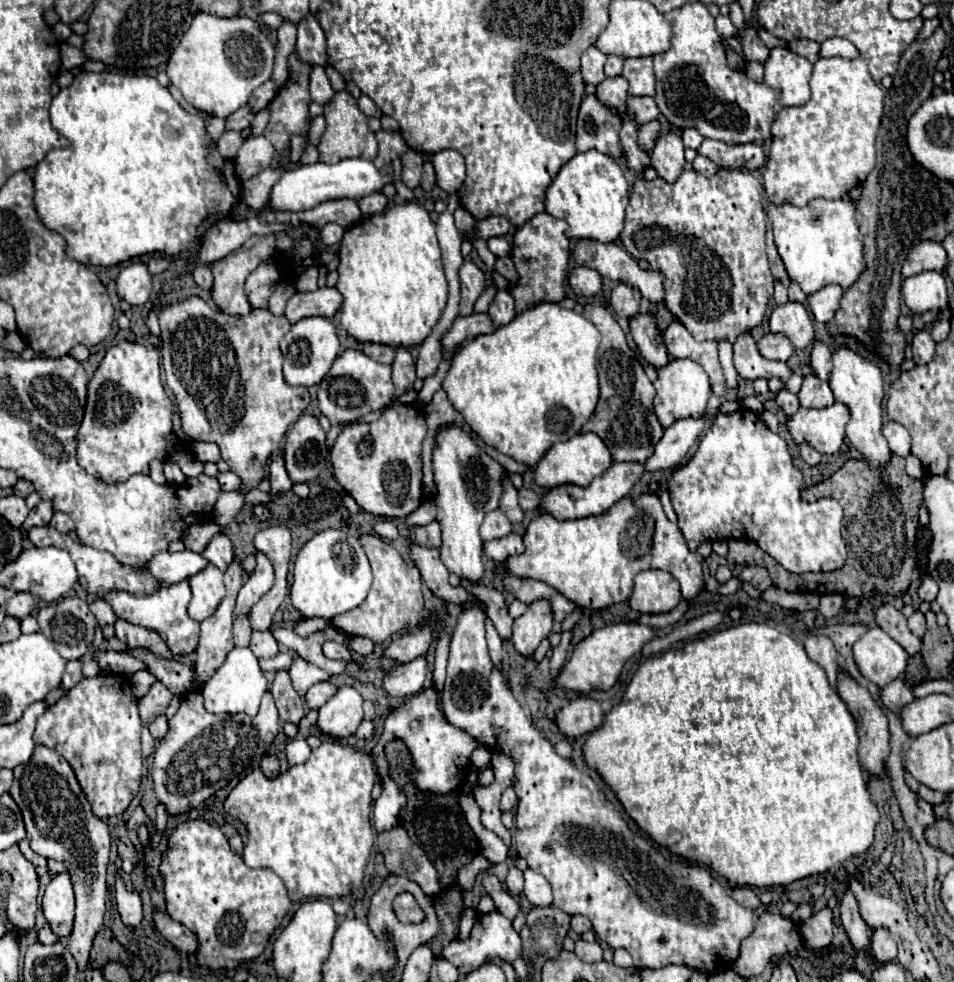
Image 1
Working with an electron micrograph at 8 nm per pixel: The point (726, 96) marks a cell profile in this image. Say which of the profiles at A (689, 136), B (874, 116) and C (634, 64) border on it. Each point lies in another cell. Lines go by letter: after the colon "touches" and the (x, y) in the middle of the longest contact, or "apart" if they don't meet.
A: touches (695, 129)
B: touches (772, 123)
C: touches (654, 76)

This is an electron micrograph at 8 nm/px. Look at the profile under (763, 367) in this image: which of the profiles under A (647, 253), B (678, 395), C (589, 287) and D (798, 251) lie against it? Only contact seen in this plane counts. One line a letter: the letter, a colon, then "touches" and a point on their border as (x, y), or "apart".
A: touches (740, 333)
B: apart
C: apart
D: apart

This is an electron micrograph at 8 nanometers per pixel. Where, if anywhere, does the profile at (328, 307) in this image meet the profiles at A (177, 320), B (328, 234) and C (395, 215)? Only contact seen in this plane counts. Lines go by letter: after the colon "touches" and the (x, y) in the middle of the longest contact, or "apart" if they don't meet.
A: touches (287, 319)
B: apart
C: touches (342, 298)

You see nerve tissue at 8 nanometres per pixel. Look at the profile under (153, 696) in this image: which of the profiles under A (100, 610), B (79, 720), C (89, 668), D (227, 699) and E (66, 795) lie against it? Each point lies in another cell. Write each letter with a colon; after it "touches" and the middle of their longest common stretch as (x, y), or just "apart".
A: apart
B: touches (138, 713)
C: apart
D: apart
E: apart

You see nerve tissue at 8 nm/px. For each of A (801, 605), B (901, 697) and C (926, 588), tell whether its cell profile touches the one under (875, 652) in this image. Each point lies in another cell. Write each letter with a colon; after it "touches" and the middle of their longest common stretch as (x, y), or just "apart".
A: apart
B: touches (890, 681)
C: apart

